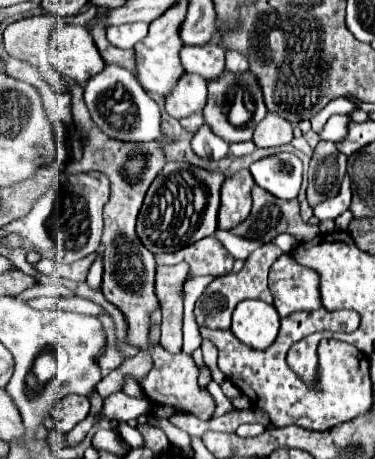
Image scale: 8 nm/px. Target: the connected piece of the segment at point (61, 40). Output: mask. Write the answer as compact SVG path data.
M60 24L50 40L48 48L50 64L76 84L84 84L96 72L102 72L104 60L84 26Z

